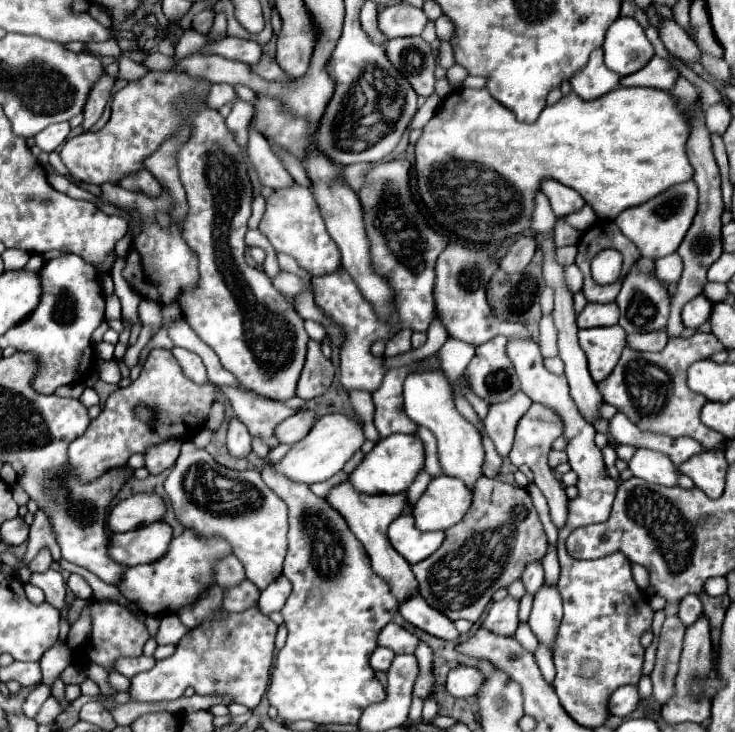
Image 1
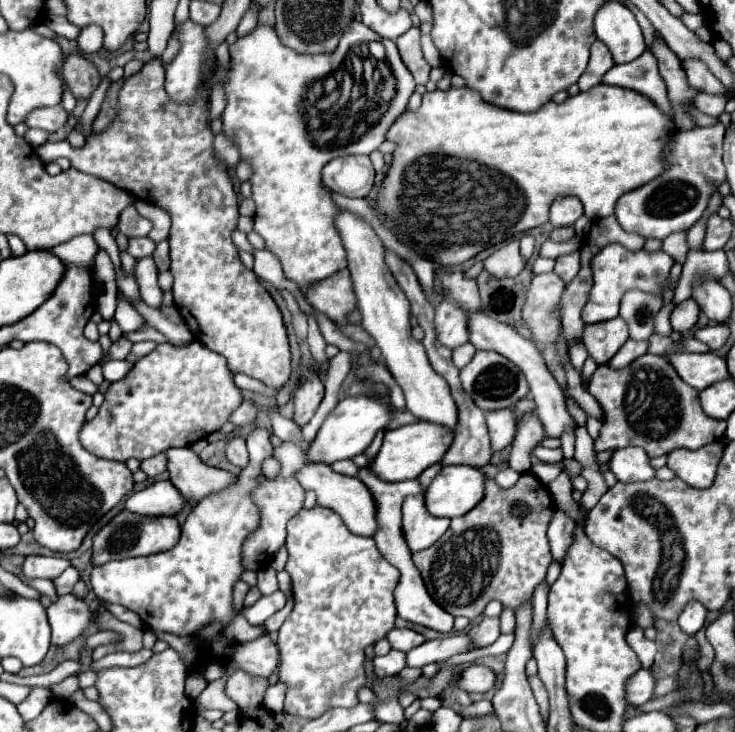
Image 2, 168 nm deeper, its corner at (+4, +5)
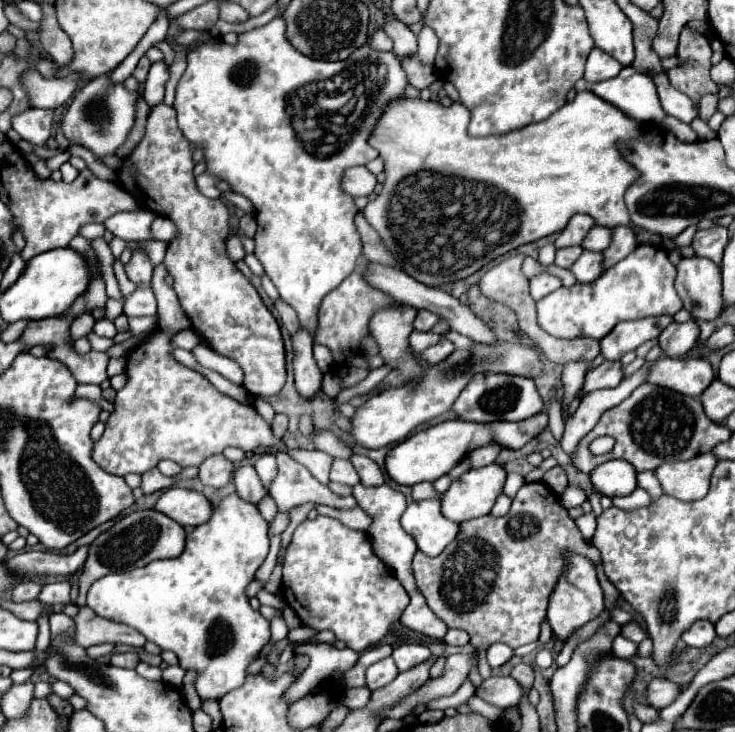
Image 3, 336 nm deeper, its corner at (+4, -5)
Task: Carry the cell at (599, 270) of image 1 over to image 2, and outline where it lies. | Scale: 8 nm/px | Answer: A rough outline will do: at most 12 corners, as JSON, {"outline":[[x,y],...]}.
{"outline":[[618,244],[594,256],[584,324],[618,316],[630,290],[662,296],[674,260]]}

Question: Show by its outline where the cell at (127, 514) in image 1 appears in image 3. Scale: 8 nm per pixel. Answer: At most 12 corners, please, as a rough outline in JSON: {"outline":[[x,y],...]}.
{"outline":[[176,486],[162,492],[154,510],[182,526],[210,518],[202,494]]}

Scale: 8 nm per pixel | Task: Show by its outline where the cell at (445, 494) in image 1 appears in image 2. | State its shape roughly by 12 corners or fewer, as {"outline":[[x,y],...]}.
{"outline":[[444,466],[426,492],[428,512],[456,518],[484,498],[486,476]]}

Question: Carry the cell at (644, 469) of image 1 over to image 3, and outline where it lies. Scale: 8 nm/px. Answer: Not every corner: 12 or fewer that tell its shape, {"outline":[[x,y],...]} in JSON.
{"outline":[[608,460],[590,472],[604,496],[628,496],[638,472],[626,460]]}

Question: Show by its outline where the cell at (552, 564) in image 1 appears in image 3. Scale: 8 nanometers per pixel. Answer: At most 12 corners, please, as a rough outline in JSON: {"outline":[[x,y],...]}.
{"outline":[[518,664],[510,676],[526,690],[534,684],[534,668]]}

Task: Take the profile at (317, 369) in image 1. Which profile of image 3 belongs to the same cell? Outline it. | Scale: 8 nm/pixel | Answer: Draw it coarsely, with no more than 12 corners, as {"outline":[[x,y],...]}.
{"outline":[[284,300],[276,302],[282,324],[290,334],[300,328],[294,308]]}

